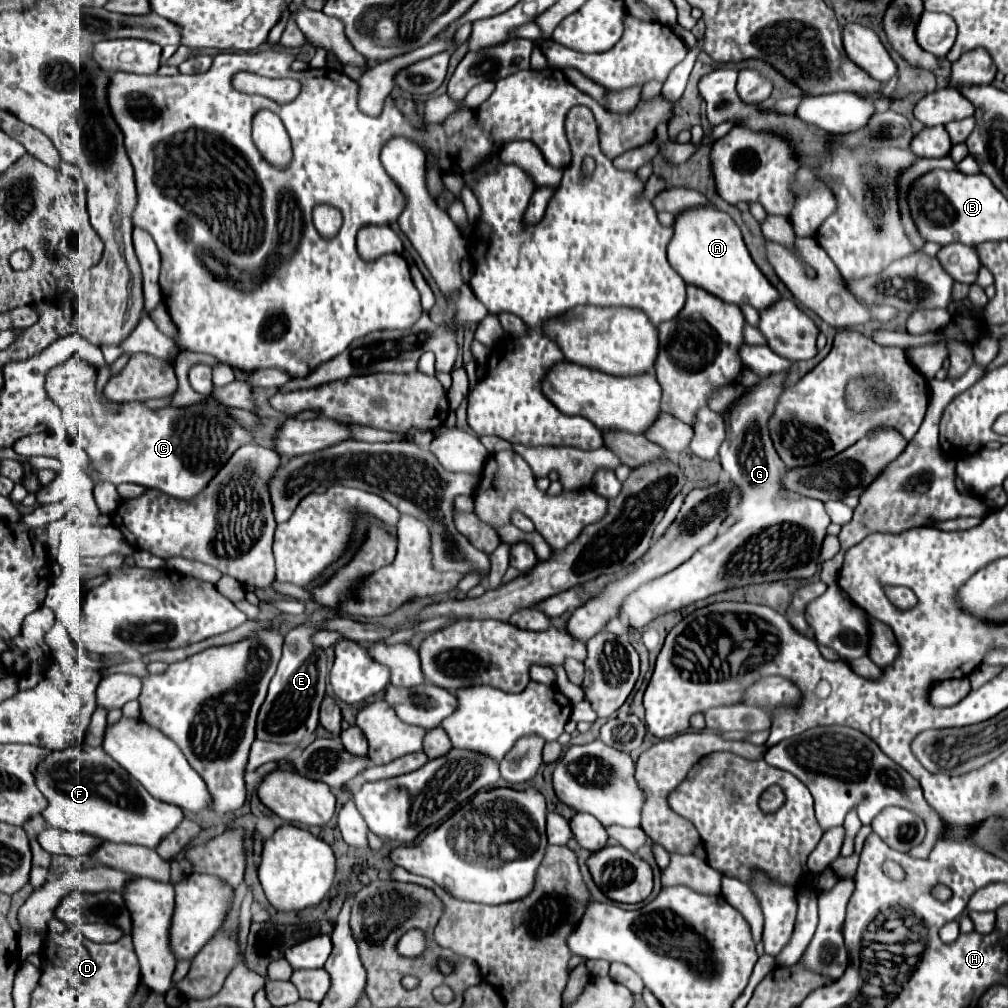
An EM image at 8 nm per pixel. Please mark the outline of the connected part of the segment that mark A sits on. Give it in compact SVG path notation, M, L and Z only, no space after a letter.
M714 207L694 209L694 213L682 213L676 217L668 261L688 285L698 285L726 303L734 303L738 307L752 305L756 311L764 311L780 301L780 293L752 261L738 225L728 213Z

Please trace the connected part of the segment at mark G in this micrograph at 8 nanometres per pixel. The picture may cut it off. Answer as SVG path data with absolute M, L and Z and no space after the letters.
M778 373L778 377L760 381L752 393L740 397L724 411L726 441L720 449L720 463L740 493L740 515L736 523L712 543L698 549L686 563L626 597L622 615L628 617L630 627L642 627L658 615L682 609L728 589L784 579L810 579L818 573L820 549L830 517L822 501L784 487L786 465L774 451L766 429L766 419L770 411L774 411L774 401L778 393L782 393L786 375L788 373Z

